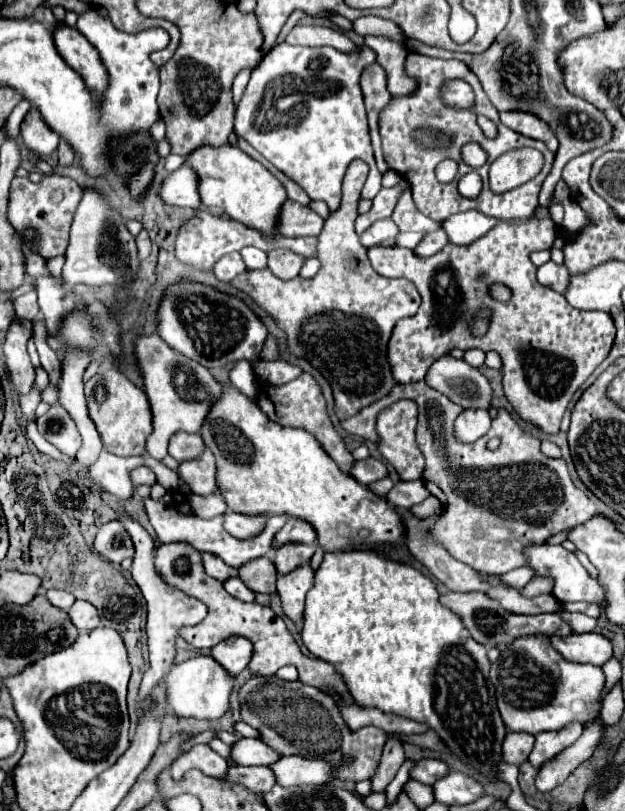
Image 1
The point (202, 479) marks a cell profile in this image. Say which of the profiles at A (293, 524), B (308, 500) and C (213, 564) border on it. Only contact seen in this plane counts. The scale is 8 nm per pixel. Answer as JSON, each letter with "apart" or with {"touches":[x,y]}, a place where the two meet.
{"A":"apart","B":{"touches":[215,466]},"C":"apart"}

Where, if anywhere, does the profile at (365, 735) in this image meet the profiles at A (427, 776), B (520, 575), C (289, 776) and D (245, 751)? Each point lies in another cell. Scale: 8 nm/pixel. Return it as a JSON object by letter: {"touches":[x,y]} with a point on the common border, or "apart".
{"A":"apart","B":"apart","C":{"touches":[314,758]},"D":{"touches":[271,746]}}

